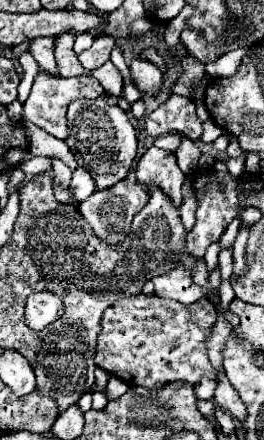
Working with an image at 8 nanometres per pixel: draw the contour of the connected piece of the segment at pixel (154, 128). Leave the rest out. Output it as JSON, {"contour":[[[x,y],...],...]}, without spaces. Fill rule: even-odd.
{"contour":[[[172,94],[146,118],[144,128],[154,138],[168,132],[180,132],[190,140],[198,140],[202,134],[202,122],[196,114],[194,100],[176,94]]]}

